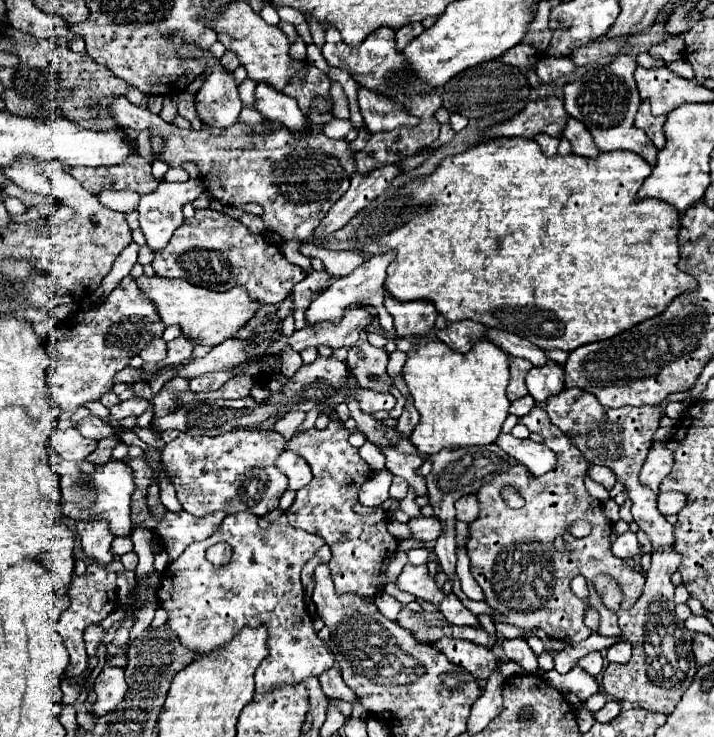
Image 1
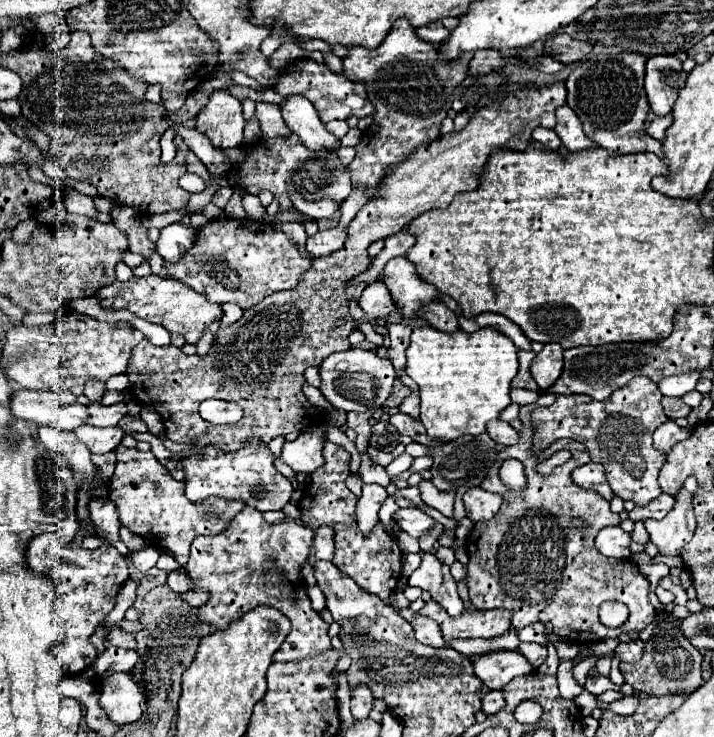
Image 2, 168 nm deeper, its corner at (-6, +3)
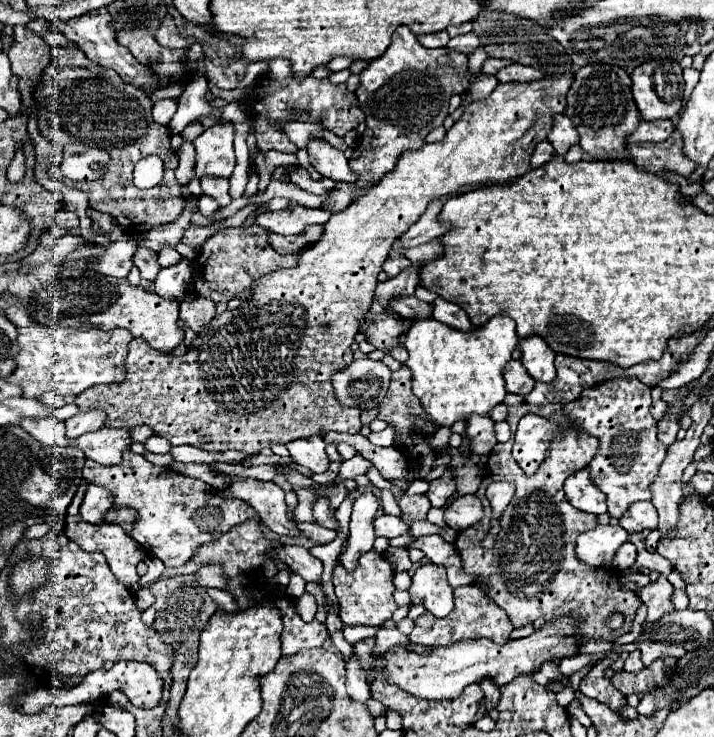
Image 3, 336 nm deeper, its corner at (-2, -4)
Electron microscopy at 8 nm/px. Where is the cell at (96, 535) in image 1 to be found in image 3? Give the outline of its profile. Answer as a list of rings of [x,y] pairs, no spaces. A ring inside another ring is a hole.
[[[90,485],[84,497],[84,503],[80,505],[80,515],[88,521],[88,523],[104,523],[104,515],[110,511],[112,507],[112,497],[106,489],[98,487],[98,485]]]

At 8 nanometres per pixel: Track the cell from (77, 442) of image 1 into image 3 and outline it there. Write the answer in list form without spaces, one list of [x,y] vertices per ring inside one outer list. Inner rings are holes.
[[[104,427],[94,433],[84,433],[76,439],[76,447],[82,453],[100,463],[100,465],[118,465],[122,461],[122,453],[130,445],[130,431],[128,429],[110,429]]]

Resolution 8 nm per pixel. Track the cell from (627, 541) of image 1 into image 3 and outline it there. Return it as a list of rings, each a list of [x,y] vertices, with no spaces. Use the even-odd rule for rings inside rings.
[[[598,525],[586,531],[576,541],[576,555],[580,561],[594,567],[610,567],[614,553],[628,541],[628,533],[620,525]]]

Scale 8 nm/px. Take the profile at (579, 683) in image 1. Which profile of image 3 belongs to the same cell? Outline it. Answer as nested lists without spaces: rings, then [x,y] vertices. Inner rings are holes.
[[[604,659],[604,661],[598,661],[590,671],[588,675],[580,681],[580,693],[590,697],[590,699],[596,699],[604,705],[608,705],[610,709],[618,711],[624,703],[626,703],[626,697],[622,693],[618,693],[618,689],[614,689],[612,681],[608,681],[604,677],[604,669],[610,667],[610,659]]]

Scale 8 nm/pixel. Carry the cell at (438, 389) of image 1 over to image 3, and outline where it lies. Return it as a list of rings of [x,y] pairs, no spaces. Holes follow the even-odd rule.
[[[502,315],[470,333],[460,333],[434,319],[412,323],[404,343],[410,357],[404,365],[412,371],[414,395],[432,423],[438,427],[452,427],[456,421],[466,423],[470,415],[488,415],[504,401],[504,367],[518,343],[514,331],[514,321]]]

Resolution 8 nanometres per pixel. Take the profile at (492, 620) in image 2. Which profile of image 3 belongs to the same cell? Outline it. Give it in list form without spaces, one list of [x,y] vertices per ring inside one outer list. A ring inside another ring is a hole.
[[[466,585],[466,587],[456,589],[456,605],[448,617],[438,619],[428,611],[422,613],[414,621],[414,631],[410,633],[410,641],[422,643],[428,647],[446,647],[446,645],[454,645],[454,641],[460,641],[460,639],[486,637],[490,641],[496,641],[498,645],[504,645],[510,639],[512,629],[514,627],[512,627],[506,611],[502,611],[494,601],[490,601],[478,585]]]

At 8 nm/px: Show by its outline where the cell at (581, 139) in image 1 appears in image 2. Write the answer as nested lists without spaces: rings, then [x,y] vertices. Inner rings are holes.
[[[560,106],[556,110],[556,120],[558,122],[556,122],[554,132],[558,134],[558,138],[570,152],[582,152],[586,148],[594,148],[594,142],[590,142],[590,138],[586,138],[582,124],[580,124],[578,116],[574,114],[574,110],[570,110],[568,106]]]

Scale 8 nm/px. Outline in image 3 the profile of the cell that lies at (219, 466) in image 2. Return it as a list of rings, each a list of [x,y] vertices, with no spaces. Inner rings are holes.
[[[224,475],[228,479],[228,485],[224,489],[210,489],[212,495],[224,497],[224,499],[242,499],[244,503],[252,505],[254,511],[260,515],[262,523],[272,529],[278,535],[300,535],[298,527],[292,525],[292,521],[286,515],[286,501],[284,501],[284,489],[280,489],[276,483],[270,481],[258,481],[258,479],[246,479],[238,475]]]

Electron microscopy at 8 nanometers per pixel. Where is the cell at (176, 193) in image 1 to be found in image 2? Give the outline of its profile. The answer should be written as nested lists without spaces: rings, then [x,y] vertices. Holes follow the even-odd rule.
[[[180,222],[162,228],[160,238],[156,242],[156,252],[164,262],[178,262],[186,254],[186,250],[194,244],[196,232],[192,228],[182,226]]]

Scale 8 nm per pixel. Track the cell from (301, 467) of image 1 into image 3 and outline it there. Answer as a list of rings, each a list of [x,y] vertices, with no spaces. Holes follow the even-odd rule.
[[[306,437],[306,439],[296,439],[290,441],[288,445],[290,457],[296,465],[302,465],[310,469],[312,473],[324,473],[328,469],[328,455],[326,455],[326,445],[322,437]]]

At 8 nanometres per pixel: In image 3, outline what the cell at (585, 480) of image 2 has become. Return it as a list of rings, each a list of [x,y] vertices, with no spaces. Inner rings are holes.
[[[582,469],[574,475],[570,475],[564,483],[566,499],[586,513],[602,515],[606,513],[606,495],[590,481],[590,471]]]

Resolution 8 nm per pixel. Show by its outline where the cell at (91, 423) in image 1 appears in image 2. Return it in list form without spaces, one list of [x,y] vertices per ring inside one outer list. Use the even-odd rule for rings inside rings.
[[[16,390],[10,398],[10,410],[16,418],[64,430],[76,430],[86,424],[86,408],[82,404],[60,404],[56,394],[50,390]]]

